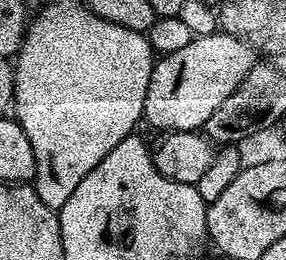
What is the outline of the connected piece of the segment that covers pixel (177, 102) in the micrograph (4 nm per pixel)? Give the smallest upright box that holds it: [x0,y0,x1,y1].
[143,32,257,132]

